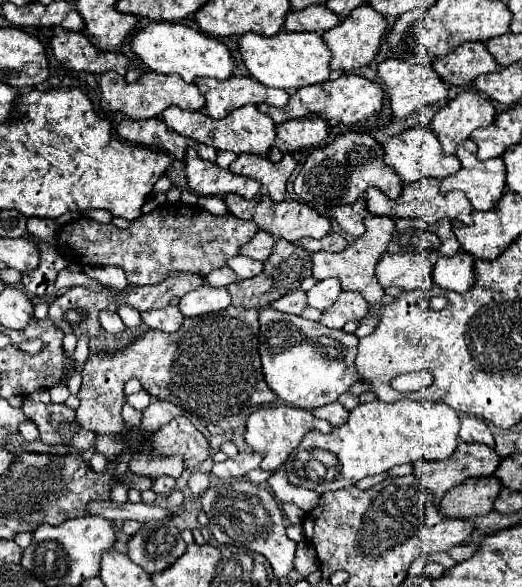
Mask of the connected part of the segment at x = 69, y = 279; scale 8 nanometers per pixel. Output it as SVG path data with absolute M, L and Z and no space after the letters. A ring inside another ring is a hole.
M69 269L59 271L57 281L55 281L57 293L65 293L67 287L73 287L73 285L87 285L87 287L91 287L91 289L101 289L101 283L95 281L95 279L89 279L85 273L73 273L73 271L69 271Z

